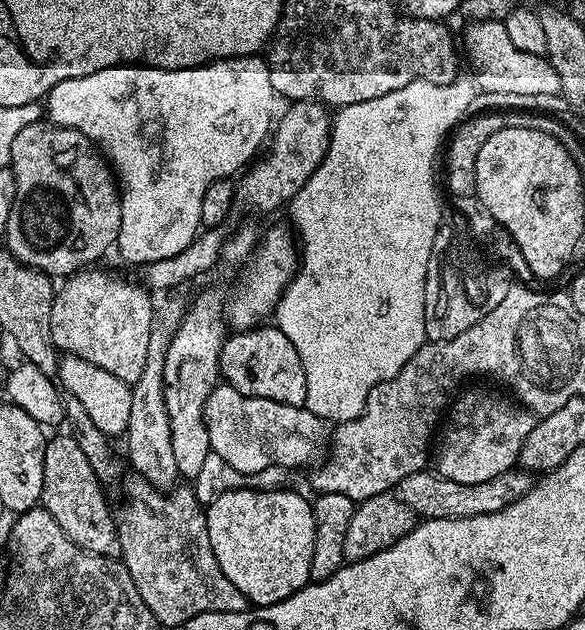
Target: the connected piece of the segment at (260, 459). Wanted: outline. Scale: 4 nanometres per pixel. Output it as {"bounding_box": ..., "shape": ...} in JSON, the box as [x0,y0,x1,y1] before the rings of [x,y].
{"bounding_box":[204,384,326,474],"shape":[[[218,384],[210,392],[204,419],[212,453],[222,456],[230,468],[238,468],[243,474],[263,474],[271,466],[291,468],[315,463],[326,446],[325,423],[314,412],[304,406],[246,396],[227,384]]]}

